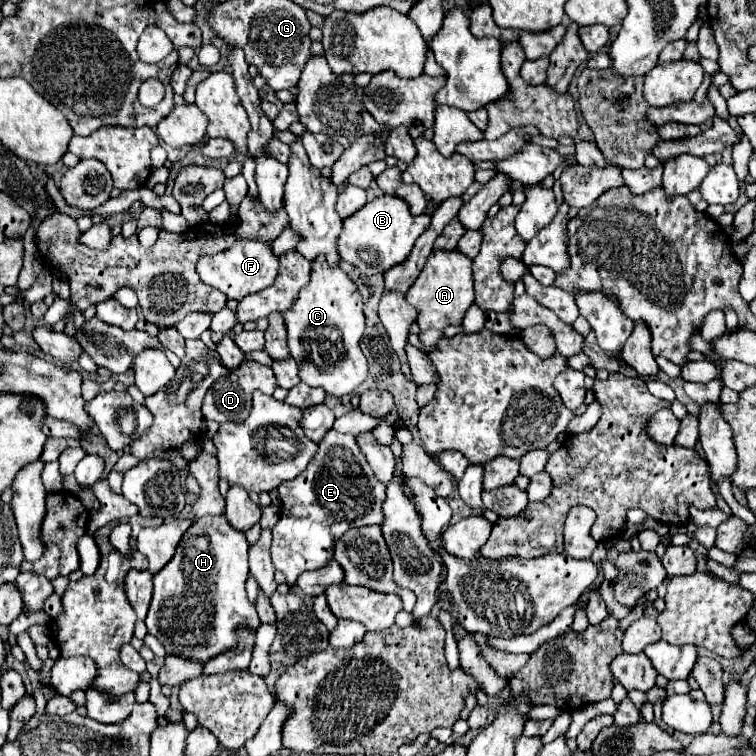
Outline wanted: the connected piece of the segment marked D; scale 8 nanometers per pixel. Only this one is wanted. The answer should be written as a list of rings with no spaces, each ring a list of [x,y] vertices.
[[[245,360],[239,368],[235,368],[235,372],[229,372],[227,376],[219,378],[215,382],[215,386],[207,392],[207,396],[203,400],[203,406],[201,406],[203,416],[205,416],[205,420],[215,420],[219,424],[223,424],[223,422],[243,422],[243,420],[247,420],[247,416],[251,412],[251,394],[259,390],[271,396],[275,388],[277,388],[277,380],[275,380],[273,370],[269,366]]]

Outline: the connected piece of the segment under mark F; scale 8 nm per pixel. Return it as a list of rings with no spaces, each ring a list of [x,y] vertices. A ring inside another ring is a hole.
[[[239,238],[225,252],[201,257],[197,264],[197,272],[205,284],[219,288],[227,298],[241,300],[247,294],[259,292],[273,284],[273,280],[279,272],[279,260],[271,252],[271,246],[267,242],[253,240],[253,238]]]

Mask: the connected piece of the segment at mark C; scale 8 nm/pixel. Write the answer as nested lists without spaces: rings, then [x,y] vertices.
[[[323,256],[313,262],[311,282],[299,292],[295,306],[283,312],[291,358],[299,364],[299,378],[319,386],[333,396],[349,396],[367,378],[367,358],[359,342],[365,330],[363,302],[357,286],[339,268],[329,266]]]

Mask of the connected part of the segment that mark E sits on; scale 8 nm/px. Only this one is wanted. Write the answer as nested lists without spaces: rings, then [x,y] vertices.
[[[329,430],[307,470],[295,480],[279,484],[277,492],[281,498],[281,518],[271,530],[271,558],[275,568],[285,574],[289,586],[295,586],[299,574],[327,566],[335,554],[335,540],[349,528],[383,522],[385,484],[371,472],[353,434]]]

